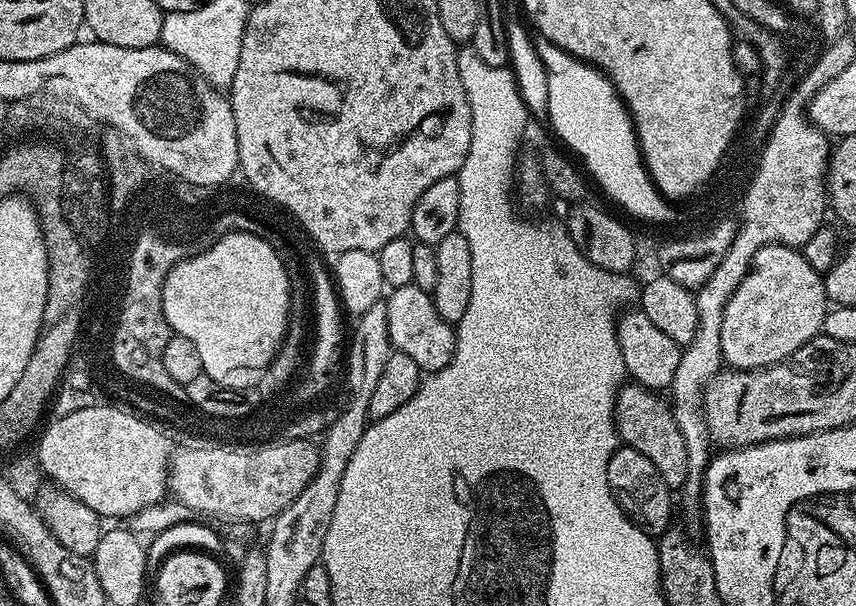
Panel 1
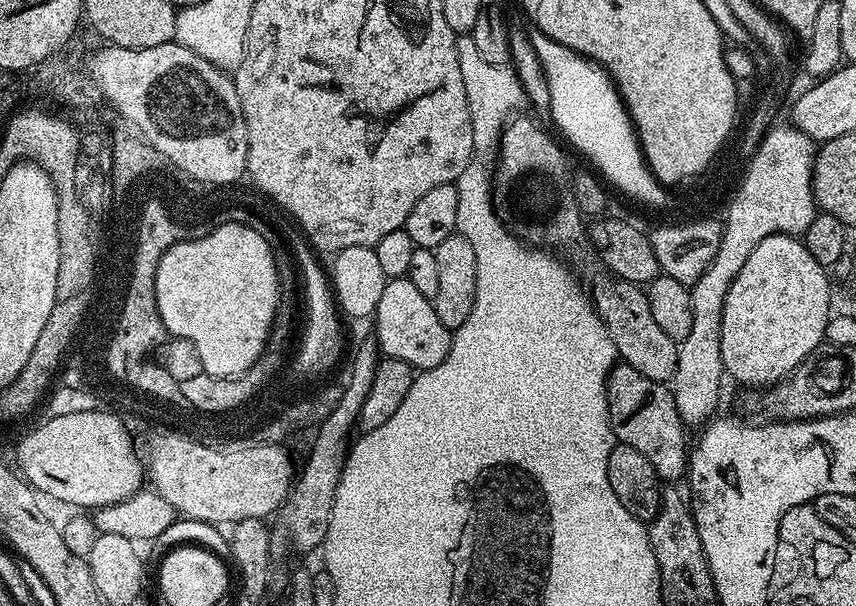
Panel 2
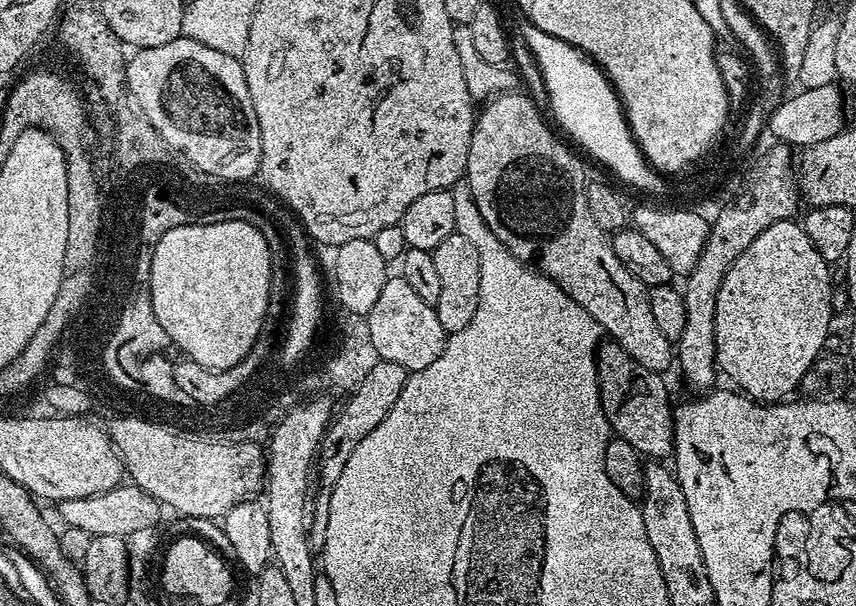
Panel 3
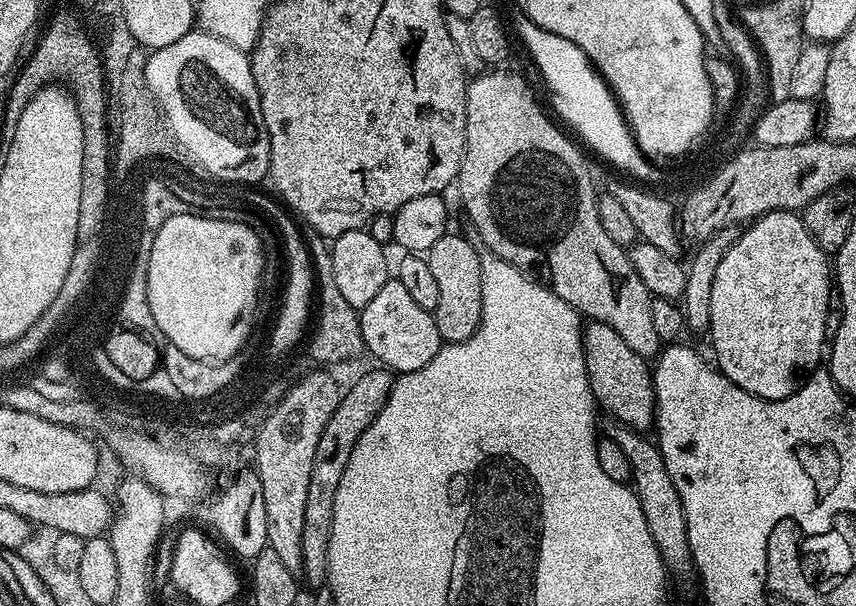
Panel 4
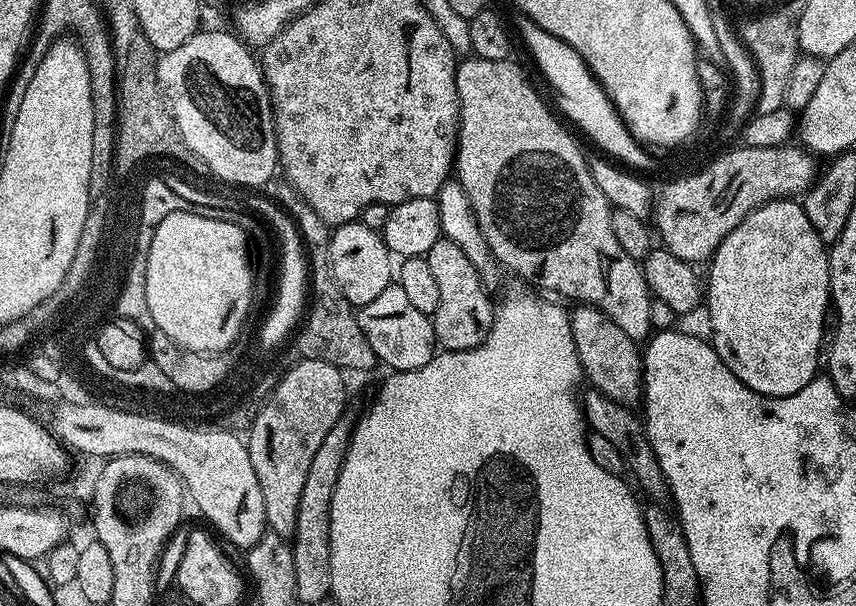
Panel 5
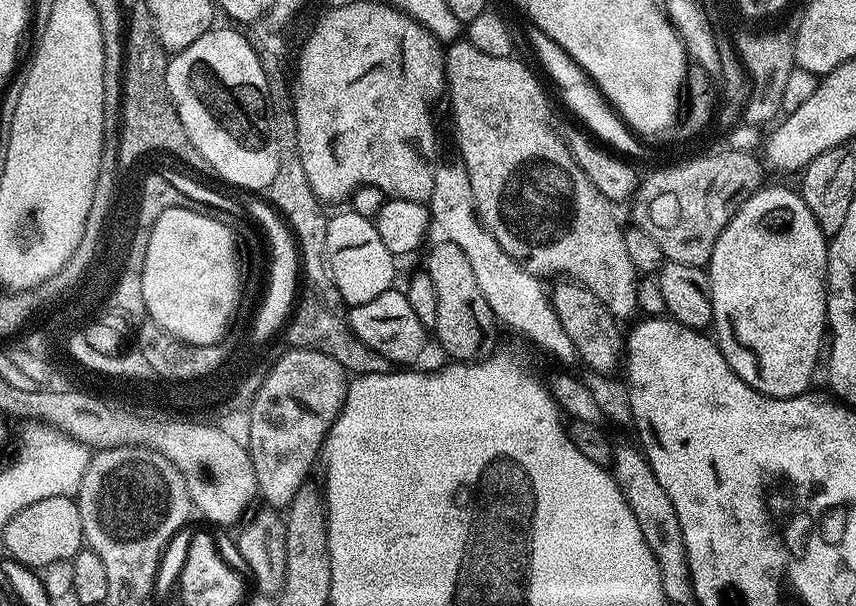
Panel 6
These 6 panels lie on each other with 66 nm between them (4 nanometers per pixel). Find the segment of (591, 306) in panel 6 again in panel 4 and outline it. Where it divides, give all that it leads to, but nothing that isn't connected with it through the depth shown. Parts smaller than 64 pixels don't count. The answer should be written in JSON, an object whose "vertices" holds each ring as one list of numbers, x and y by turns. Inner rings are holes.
{"vertices":[[593,320,585,323,583,329,586,374,599,411,609,412,615,423,637,430,651,429,656,422,656,391,649,361,634,354,634,350,630,350,630,346,611,326]]}

